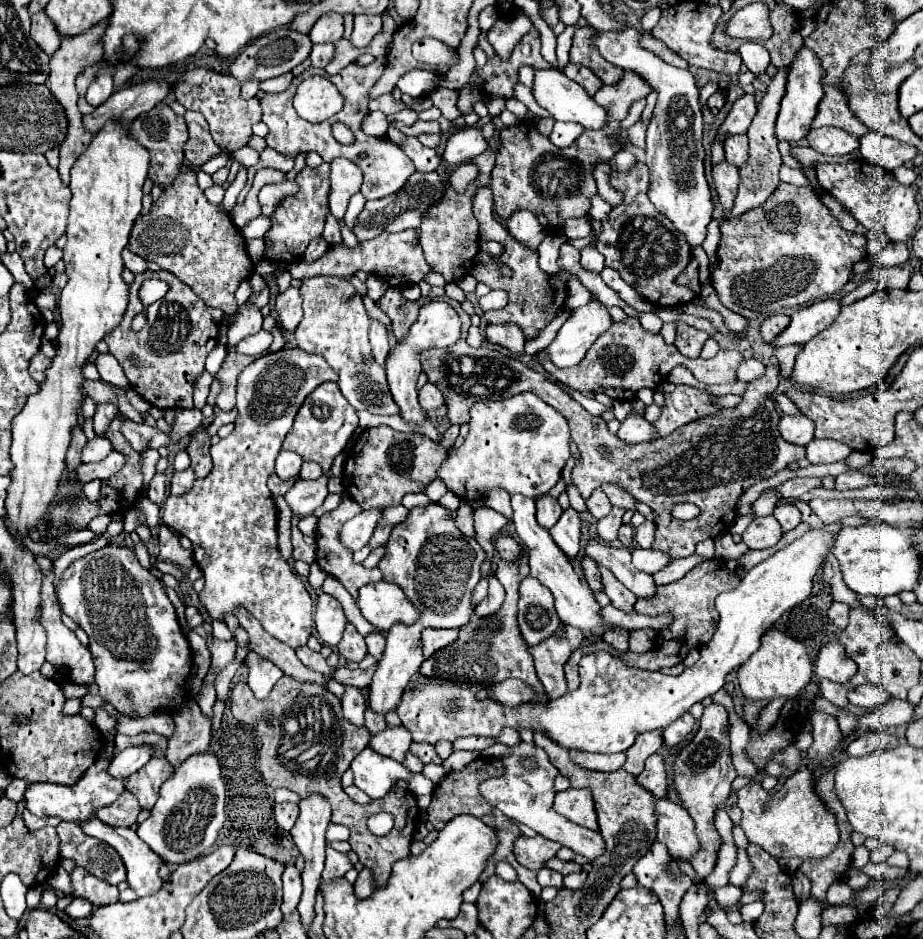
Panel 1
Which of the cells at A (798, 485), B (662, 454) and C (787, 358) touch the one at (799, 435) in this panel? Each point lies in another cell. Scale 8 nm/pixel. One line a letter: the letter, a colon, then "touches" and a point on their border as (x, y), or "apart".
A: apart
B: touches (784, 438)
C: apart

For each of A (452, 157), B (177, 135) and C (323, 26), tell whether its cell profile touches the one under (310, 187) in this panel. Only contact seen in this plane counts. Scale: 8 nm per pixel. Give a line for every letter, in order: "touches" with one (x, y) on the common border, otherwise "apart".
A: apart
B: apart
C: apart

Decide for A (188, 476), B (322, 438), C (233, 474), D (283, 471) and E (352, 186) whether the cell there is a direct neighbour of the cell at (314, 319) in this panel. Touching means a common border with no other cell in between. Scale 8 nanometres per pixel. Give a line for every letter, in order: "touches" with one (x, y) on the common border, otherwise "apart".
A: apart
B: touches (345, 397)
C: touches (324, 357)
D: apart
E: apart

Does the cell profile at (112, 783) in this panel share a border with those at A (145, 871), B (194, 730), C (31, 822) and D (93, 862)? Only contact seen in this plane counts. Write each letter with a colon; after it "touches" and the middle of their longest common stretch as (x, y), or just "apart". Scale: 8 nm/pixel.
A: touches (87, 819)
B: apart
C: touches (43, 816)
D: touches (70, 820)

